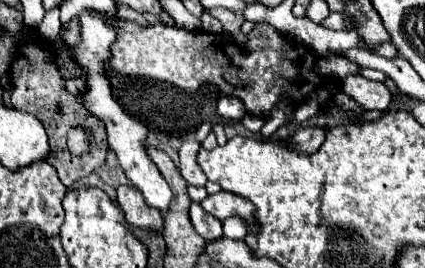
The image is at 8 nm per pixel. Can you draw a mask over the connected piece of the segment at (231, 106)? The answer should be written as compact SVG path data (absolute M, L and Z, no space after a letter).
M218 97L218 105L216 105L216 113L220 119L234 119L238 121L246 114L244 104L238 97Z

